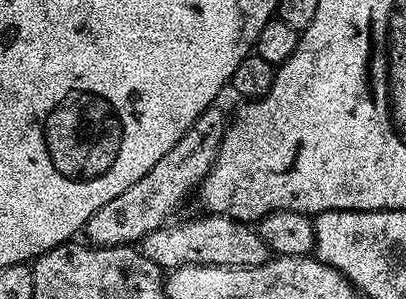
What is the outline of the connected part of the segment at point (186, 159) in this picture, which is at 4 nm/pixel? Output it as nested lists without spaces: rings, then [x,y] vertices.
[[[219,107],[207,109],[173,143],[173,148],[161,155],[133,187],[121,191],[117,199],[109,199],[105,207],[97,207],[93,215],[89,215],[85,226],[86,240],[92,245],[135,245],[142,242],[145,235],[157,231],[163,225],[168,224],[176,216],[175,212],[187,201],[187,196],[194,194],[200,183],[205,179],[205,175],[213,167],[215,156],[219,153],[219,148],[223,142],[223,134],[227,131],[228,118],[223,118],[223,113]]]

